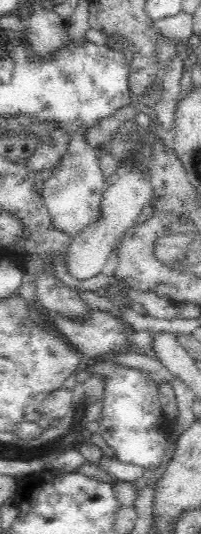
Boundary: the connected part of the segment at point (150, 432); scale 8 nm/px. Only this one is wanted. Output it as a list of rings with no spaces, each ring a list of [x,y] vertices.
[[[114,361],[93,362],[90,377],[99,377],[103,381],[104,394],[100,417],[97,419],[97,432],[115,451],[117,459],[125,464],[134,464],[156,470],[165,456],[164,449],[168,445],[163,432],[164,421],[158,383],[145,371],[129,369]]]

